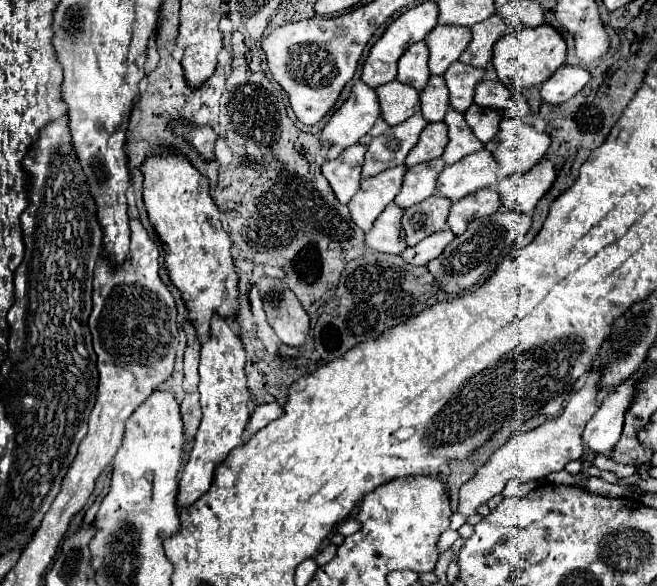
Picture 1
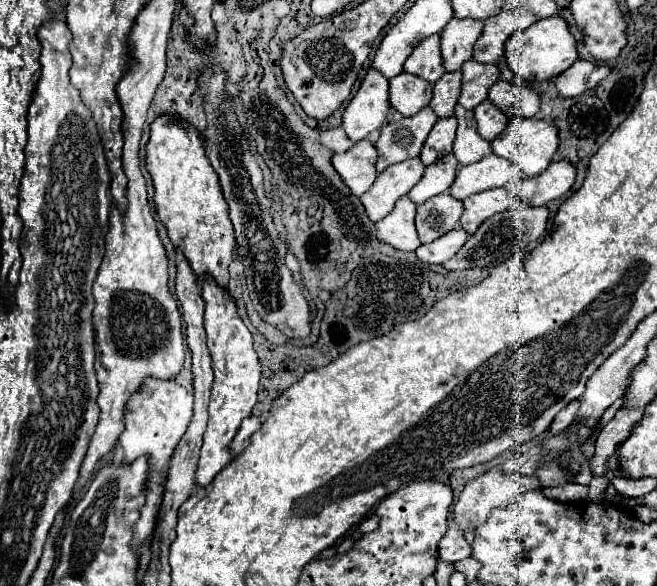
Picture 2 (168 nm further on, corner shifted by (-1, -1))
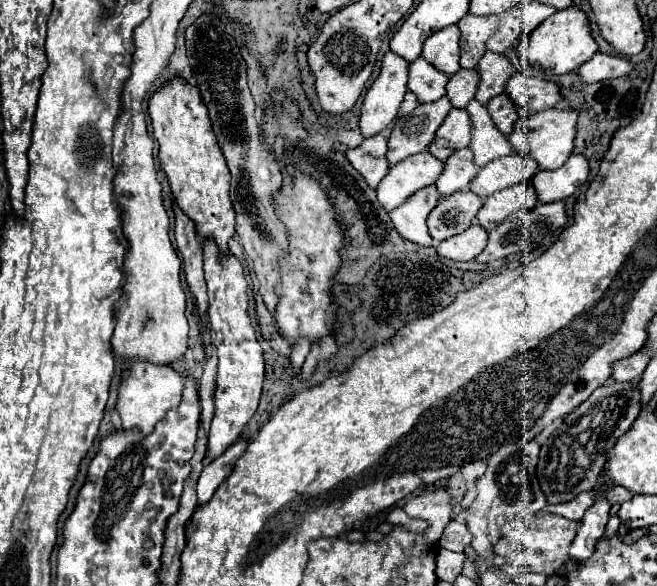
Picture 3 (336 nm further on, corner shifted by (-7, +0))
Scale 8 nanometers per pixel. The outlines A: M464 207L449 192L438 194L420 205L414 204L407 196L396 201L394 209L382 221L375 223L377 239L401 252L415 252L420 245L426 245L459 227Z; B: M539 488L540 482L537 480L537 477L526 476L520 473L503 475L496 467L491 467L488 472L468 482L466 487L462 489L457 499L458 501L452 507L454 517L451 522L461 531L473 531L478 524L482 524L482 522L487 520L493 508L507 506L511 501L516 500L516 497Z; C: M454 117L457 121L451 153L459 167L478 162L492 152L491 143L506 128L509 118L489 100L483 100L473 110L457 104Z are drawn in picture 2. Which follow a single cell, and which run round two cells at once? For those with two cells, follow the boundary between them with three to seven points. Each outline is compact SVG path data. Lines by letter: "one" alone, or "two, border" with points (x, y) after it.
A: two, border (417, 205), (415, 207), (414, 226), (417, 238), (421, 244)
B: one
C: two, border (473, 110), (477, 132), (490, 143)

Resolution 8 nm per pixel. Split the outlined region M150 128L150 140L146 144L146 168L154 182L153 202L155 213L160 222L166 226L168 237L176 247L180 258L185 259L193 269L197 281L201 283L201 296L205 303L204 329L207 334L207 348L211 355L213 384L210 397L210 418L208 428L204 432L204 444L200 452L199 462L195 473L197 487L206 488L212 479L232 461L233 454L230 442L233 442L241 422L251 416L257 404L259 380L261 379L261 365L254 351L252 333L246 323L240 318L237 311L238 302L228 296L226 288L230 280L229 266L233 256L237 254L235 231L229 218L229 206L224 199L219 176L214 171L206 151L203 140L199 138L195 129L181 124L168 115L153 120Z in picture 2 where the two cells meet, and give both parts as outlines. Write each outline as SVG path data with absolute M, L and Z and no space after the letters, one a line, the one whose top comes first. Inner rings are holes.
M168 115L153 120L149 128L150 140L146 144L145 163L154 182L155 213L160 222L166 226L168 237L176 247L180 258L185 259L190 269L193 269L197 281L203 283L207 277L211 277L218 287L226 289L230 280L229 266L233 256L237 254L237 242L235 242L235 231L229 218L229 206L224 199L219 176L206 154L204 142L195 129L179 123L176 119L171 119Z
M207 277L201 283L201 296L205 303L204 329L207 334L207 348L211 355L213 384L210 397L210 418L204 432L204 444L200 452L195 473L197 487L206 488L212 479L232 461L230 442L233 442L241 422L251 416L257 404L261 365L254 351L252 333L237 311L238 302L228 296L226 289Z

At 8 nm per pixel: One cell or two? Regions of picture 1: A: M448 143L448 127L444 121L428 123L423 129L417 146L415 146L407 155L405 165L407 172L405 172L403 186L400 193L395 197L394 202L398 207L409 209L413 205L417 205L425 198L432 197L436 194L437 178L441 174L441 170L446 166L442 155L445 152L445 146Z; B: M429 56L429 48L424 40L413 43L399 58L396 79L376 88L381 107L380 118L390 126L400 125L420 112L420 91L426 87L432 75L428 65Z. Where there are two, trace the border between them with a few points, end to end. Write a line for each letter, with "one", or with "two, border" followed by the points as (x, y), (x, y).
A: two, border (441, 157), (426, 160), (407, 168)
B: two, border (396, 78), (403, 82), (409, 82), (419, 91)

